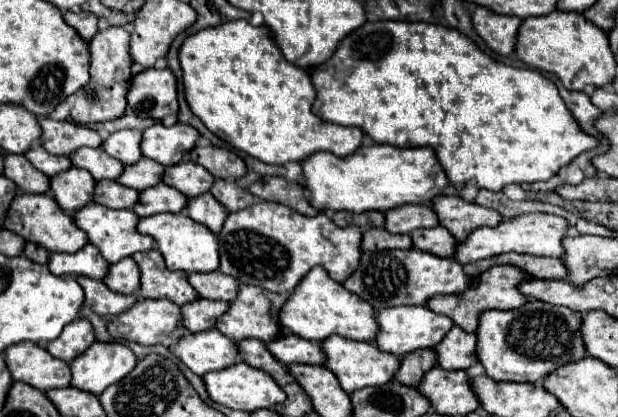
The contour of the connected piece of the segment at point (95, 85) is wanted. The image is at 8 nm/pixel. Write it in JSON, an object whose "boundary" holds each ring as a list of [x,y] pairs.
{"boundary":[[[110,27],[98,31],[94,39],[88,41],[90,75],[92,75],[90,83],[66,99],[66,103],[70,105],[70,117],[76,123],[88,125],[96,121],[118,119],[124,115],[128,81],[132,79],[132,59],[128,47],[130,47],[130,33],[124,27]]]}

